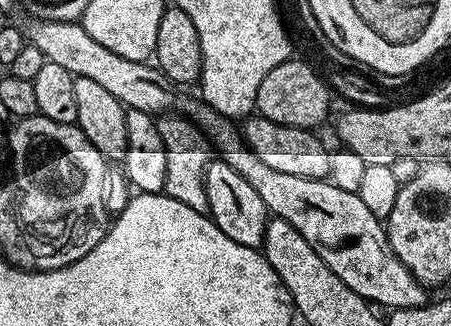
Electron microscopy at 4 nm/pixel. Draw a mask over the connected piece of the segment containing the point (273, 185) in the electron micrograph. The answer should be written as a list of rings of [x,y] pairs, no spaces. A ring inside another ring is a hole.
[[[26,19],[26,22],[21,22],[20,28],[26,36],[27,46],[42,52],[45,60],[65,67],[75,78],[83,77],[94,80],[98,86],[105,87],[110,94],[116,95],[118,102],[125,105],[127,109],[155,115],[178,114],[190,118],[194,124],[212,138],[213,148],[221,161],[228,163],[228,167],[232,167],[232,171],[236,171],[240,175],[244,175],[244,179],[248,179],[248,184],[256,190],[256,195],[260,195],[260,199],[264,199],[267,214],[287,220],[311,244],[312,250],[320,255],[320,259],[344,281],[344,284],[356,291],[356,295],[360,295],[375,306],[386,305],[387,310],[420,307],[427,304],[427,290],[400,263],[400,259],[392,251],[390,240],[386,237],[383,222],[380,217],[378,221],[377,215],[370,210],[370,205],[362,198],[365,196],[361,192],[353,193],[341,190],[330,179],[320,181],[304,179],[300,175],[287,175],[285,171],[275,171],[272,167],[266,166],[260,159],[256,159],[254,152],[246,145],[239,126],[231,118],[220,115],[211,105],[201,99],[193,101],[192,98],[185,97],[182,94],[185,92],[179,91],[175,84],[153,64],[124,59],[124,55],[116,55],[116,51],[108,51],[108,47],[96,43],[96,39],[92,39],[92,35],[88,35],[88,31],[84,31],[84,27],[78,21]]]

